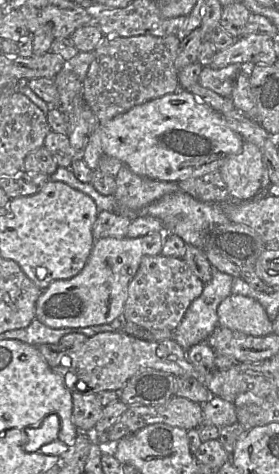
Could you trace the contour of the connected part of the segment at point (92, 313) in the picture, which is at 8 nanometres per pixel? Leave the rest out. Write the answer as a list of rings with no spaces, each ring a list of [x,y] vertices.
[[[161,231],[138,238],[106,237],[95,241],[88,261],[76,276],[69,279],[55,280],[42,291],[36,302],[36,319],[54,329],[111,324],[115,319],[121,319],[129,283],[136,275],[141,261],[144,257],[161,254],[164,240],[168,235],[170,234]]]

